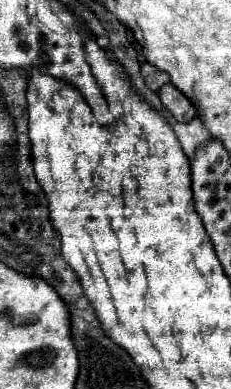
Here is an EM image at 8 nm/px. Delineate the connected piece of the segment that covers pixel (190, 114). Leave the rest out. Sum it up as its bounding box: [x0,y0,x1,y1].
[160,84,196,122]

